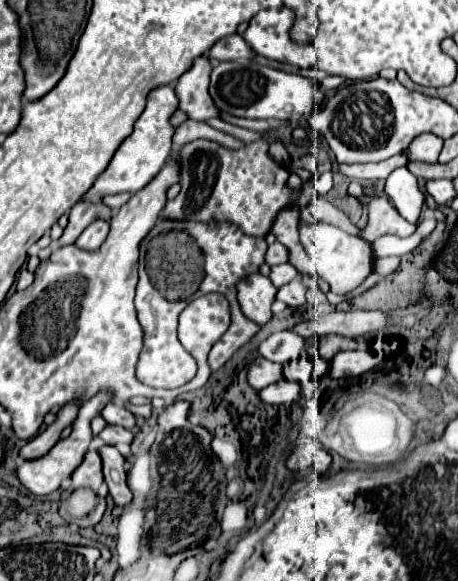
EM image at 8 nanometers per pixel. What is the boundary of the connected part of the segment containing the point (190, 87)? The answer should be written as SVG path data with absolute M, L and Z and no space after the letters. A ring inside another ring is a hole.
M207 57L195 59L193 67L177 79L175 93L179 99L179 109L195 121L205 121L209 117L219 117L217 107L213 105L213 99L209 97L209 73L211 73L211 63Z

